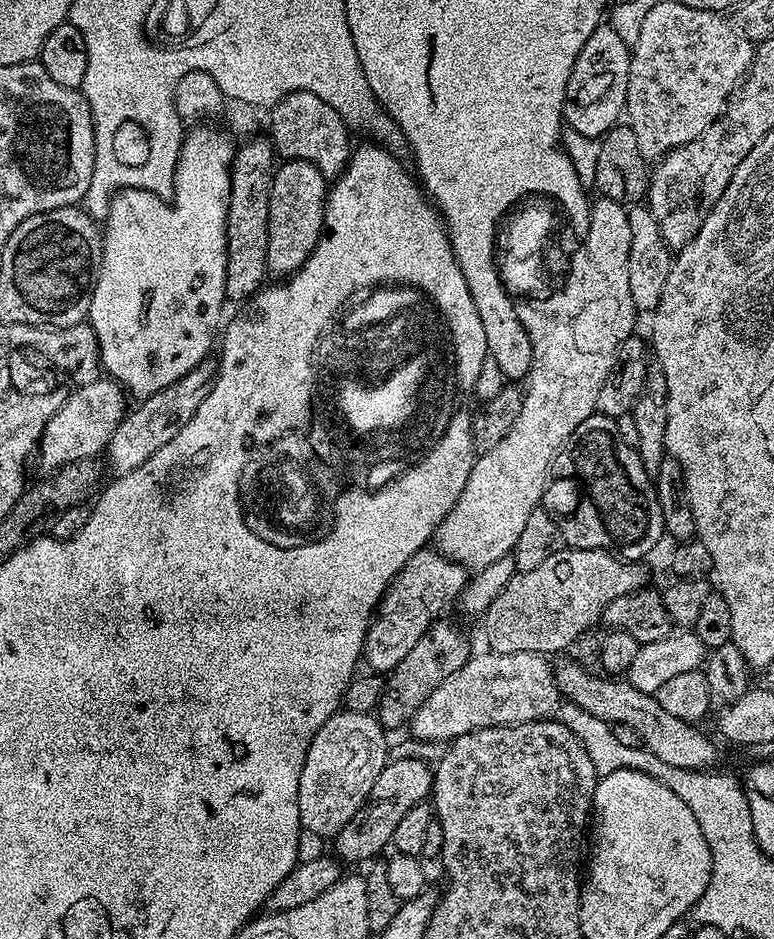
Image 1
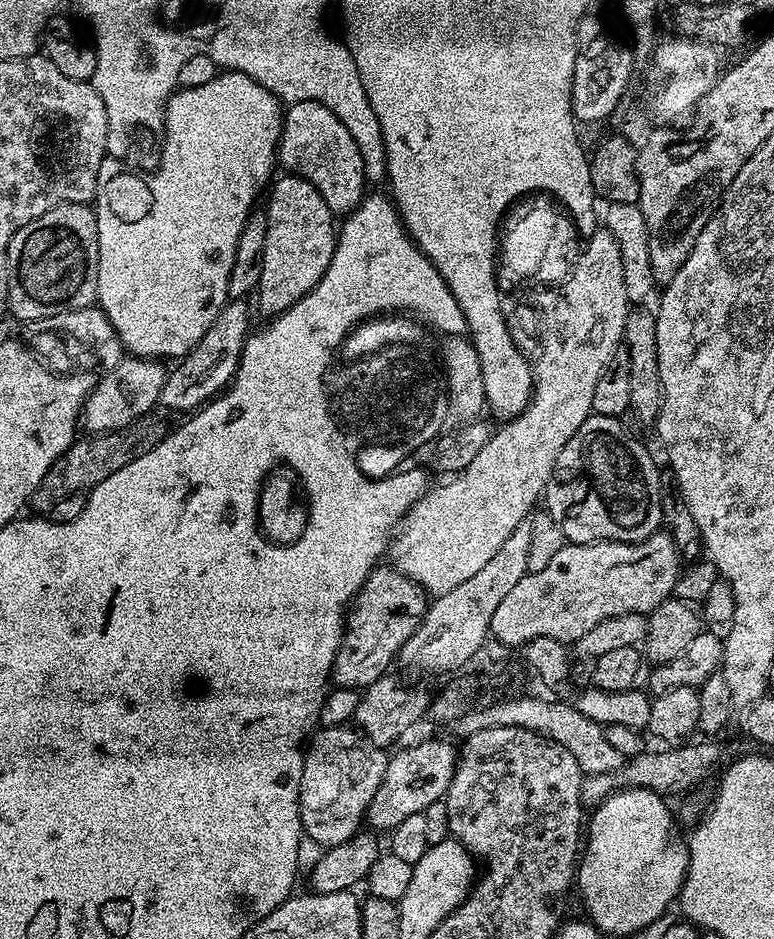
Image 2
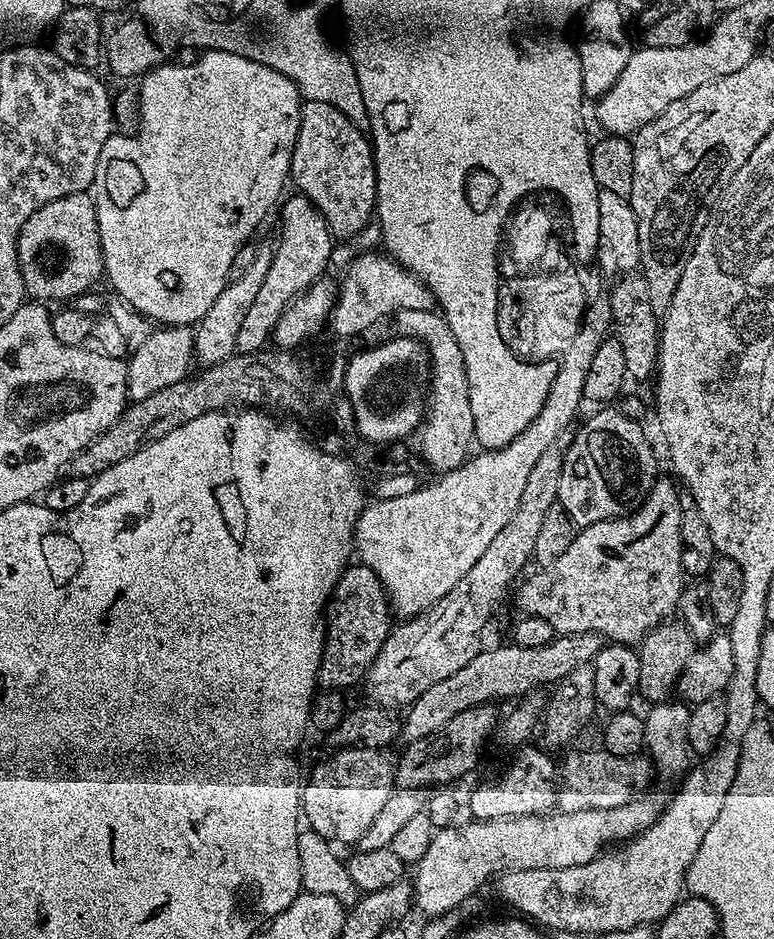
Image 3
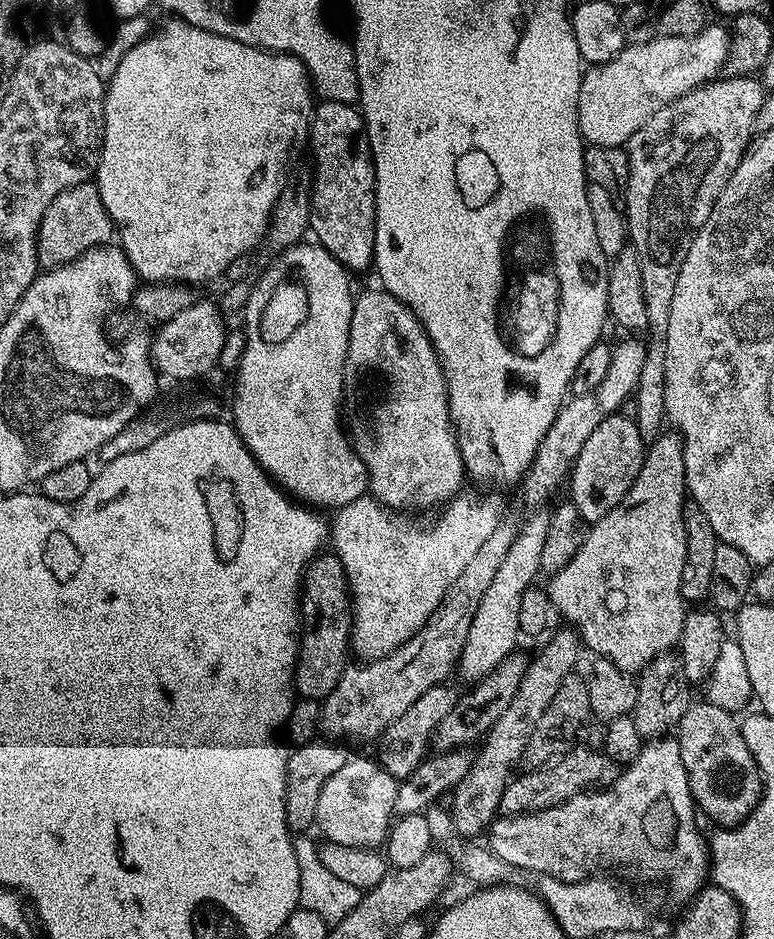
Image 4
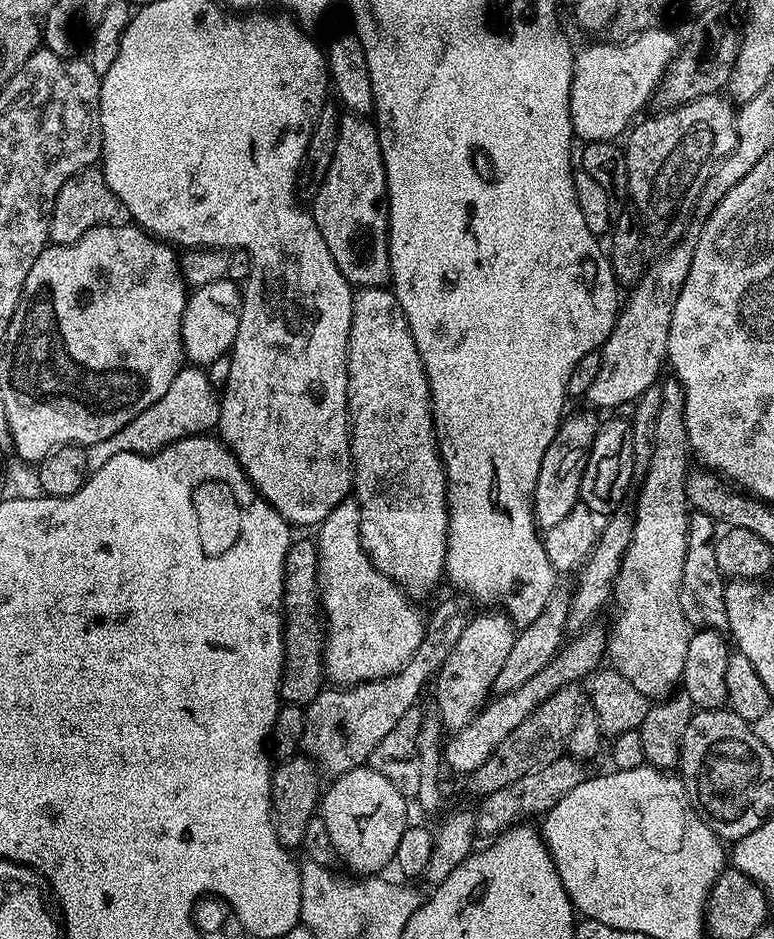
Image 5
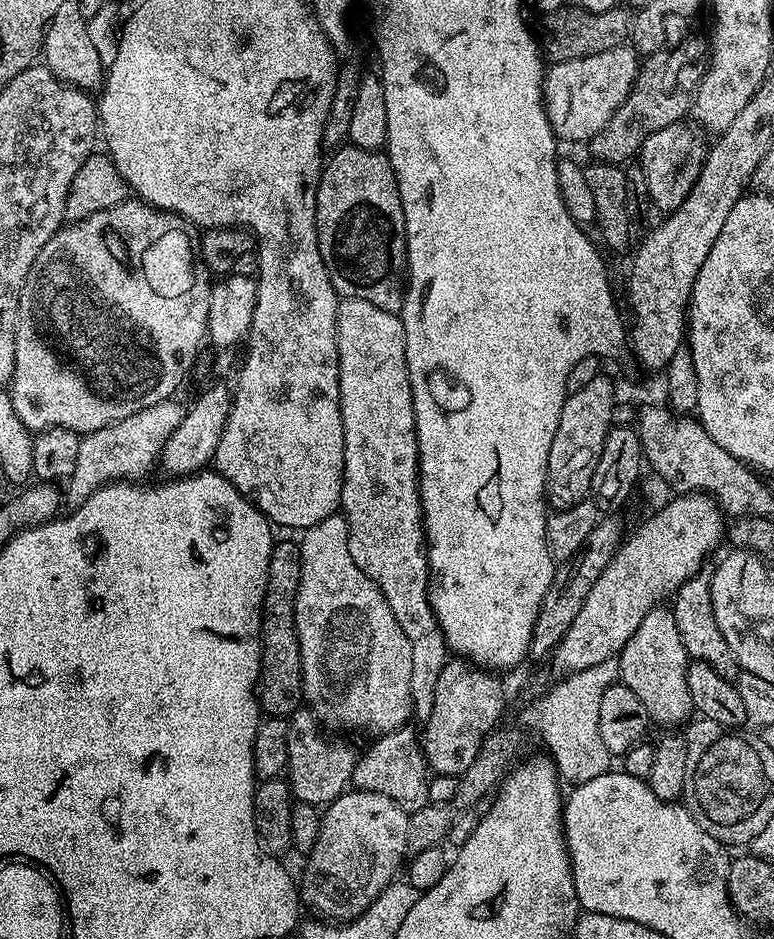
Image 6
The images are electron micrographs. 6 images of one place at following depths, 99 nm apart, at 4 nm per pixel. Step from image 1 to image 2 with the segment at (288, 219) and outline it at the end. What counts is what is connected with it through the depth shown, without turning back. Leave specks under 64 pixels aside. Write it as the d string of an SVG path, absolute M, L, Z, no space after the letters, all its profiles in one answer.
M284 174L284 177L273 179L268 192L268 220L264 224L266 230L266 250L262 250L262 278L254 293L256 304L265 312L265 317L281 316L294 302L301 300L326 274L326 266L330 266L330 258L334 258L334 250L338 239L338 220L326 206L326 198L318 194L318 190L306 178L295 174Z

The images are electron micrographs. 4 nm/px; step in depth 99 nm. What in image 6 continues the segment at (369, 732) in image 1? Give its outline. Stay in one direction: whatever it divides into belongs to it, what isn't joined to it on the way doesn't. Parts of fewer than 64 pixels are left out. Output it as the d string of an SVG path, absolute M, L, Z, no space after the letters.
M346 790L323 809L320 818L318 842L312 852L307 853L308 865L298 876L301 901L313 908L317 917L328 922L347 922L361 916L372 903L397 879L396 871L401 871L405 863L408 846L408 818L390 798L377 792Z

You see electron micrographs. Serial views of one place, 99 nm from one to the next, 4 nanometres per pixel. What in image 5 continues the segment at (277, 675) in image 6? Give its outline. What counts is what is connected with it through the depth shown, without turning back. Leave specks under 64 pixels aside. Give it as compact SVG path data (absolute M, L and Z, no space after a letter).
M293 539L284 563L284 672L280 675L280 698L284 704L307 706L322 690L324 674L324 628L316 587L318 556L311 539Z

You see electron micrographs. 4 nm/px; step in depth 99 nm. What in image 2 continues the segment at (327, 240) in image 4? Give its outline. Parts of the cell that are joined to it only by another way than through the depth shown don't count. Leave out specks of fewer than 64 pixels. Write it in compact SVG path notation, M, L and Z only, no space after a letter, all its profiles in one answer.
M313 100L287 105L283 113L279 163L284 163L289 173L309 180L318 194L326 198L326 206L330 206L333 214L353 212L366 195L366 177L362 154L358 154L358 142L354 142L350 130L338 122L338 114Z

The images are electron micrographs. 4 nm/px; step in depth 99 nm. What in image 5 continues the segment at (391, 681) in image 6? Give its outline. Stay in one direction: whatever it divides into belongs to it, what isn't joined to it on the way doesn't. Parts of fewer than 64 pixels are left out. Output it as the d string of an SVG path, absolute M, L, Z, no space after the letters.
M355 499L343 500L315 529L314 543L318 556L316 587L324 627L324 674L333 685L365 684L368 680L385 680L407 664L424 640L426 620L415 603L390 578L386 578L368 560L360 541L360 507Z

